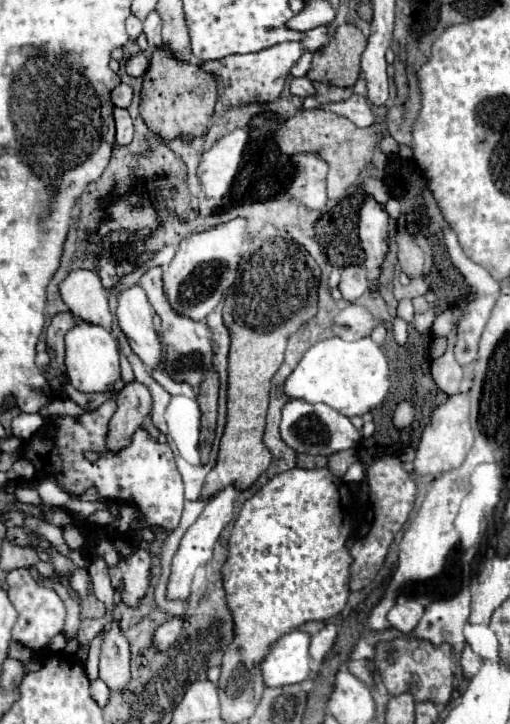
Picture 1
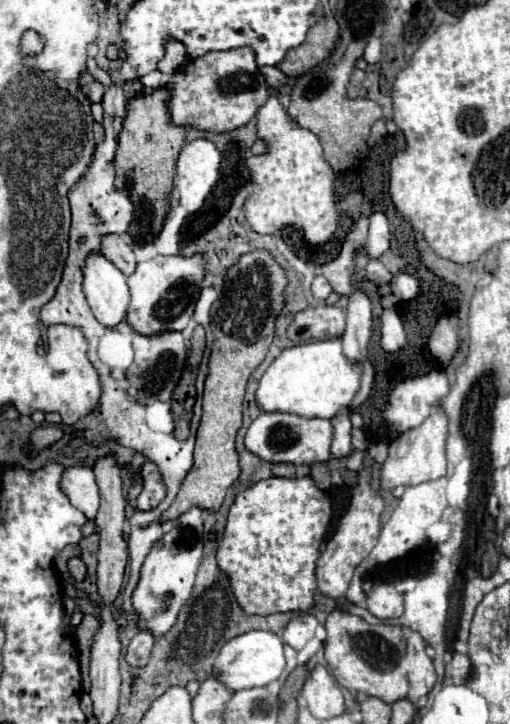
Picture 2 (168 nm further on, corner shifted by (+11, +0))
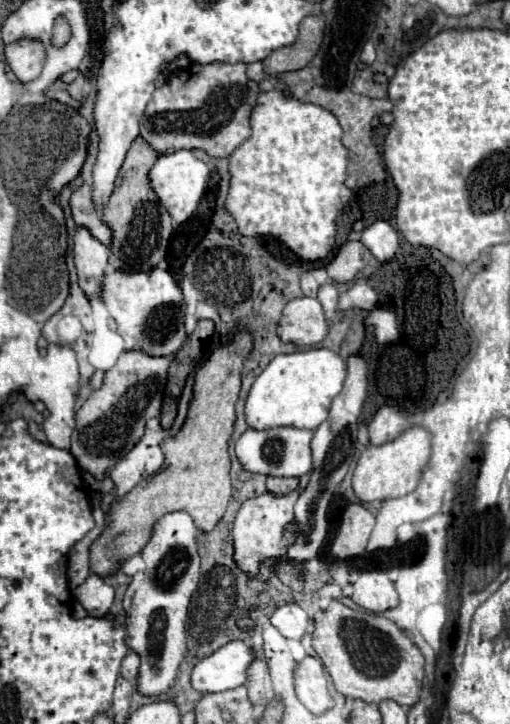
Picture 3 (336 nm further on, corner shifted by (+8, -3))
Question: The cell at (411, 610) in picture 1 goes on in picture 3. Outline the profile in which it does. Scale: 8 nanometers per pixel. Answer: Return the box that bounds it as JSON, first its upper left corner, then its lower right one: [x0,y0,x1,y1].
[351,570,399,612]

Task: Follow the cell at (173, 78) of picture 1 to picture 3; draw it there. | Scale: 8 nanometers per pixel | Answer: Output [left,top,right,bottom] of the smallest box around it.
[103,136,173,272]

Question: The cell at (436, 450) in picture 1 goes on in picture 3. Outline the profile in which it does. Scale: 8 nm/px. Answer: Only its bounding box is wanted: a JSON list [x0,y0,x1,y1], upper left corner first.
[353,426,431,502]

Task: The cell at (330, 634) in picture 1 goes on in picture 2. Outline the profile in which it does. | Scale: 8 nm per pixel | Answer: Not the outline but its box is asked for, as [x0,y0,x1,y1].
[282,613,318,649]

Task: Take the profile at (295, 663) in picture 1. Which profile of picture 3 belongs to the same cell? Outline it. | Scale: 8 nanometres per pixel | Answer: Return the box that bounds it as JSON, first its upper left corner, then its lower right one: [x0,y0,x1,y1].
[191,640,257,694]

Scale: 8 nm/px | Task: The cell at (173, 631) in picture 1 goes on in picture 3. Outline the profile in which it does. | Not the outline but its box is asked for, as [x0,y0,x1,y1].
[121,650,139,678]

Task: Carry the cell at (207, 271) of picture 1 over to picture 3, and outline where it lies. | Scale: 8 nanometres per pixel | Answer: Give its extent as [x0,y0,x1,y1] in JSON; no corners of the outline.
[101,266,187,356]

